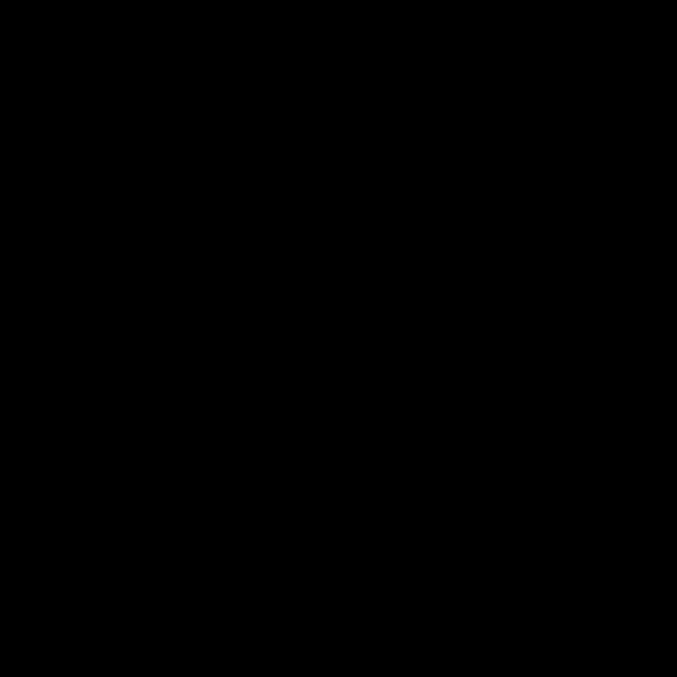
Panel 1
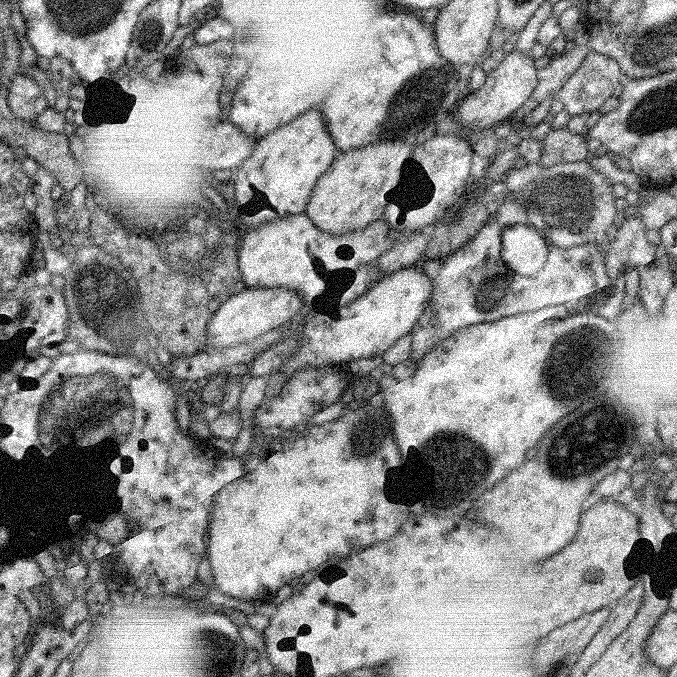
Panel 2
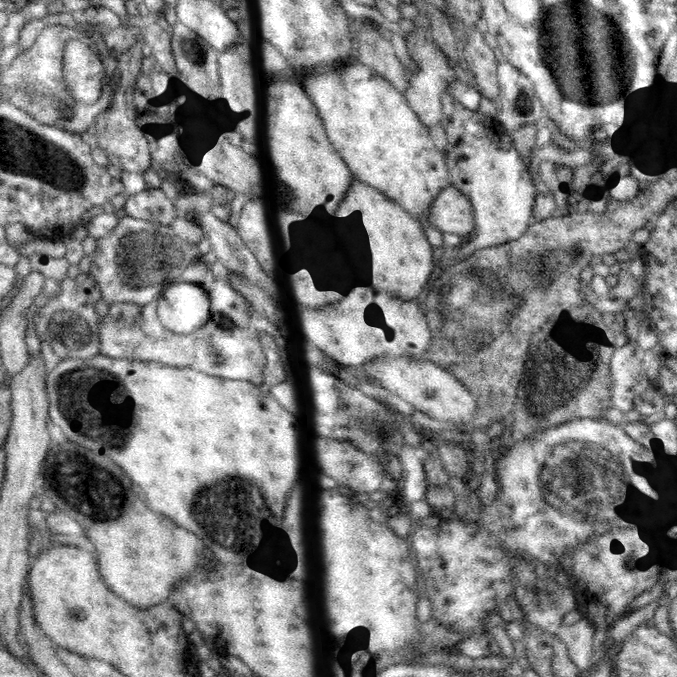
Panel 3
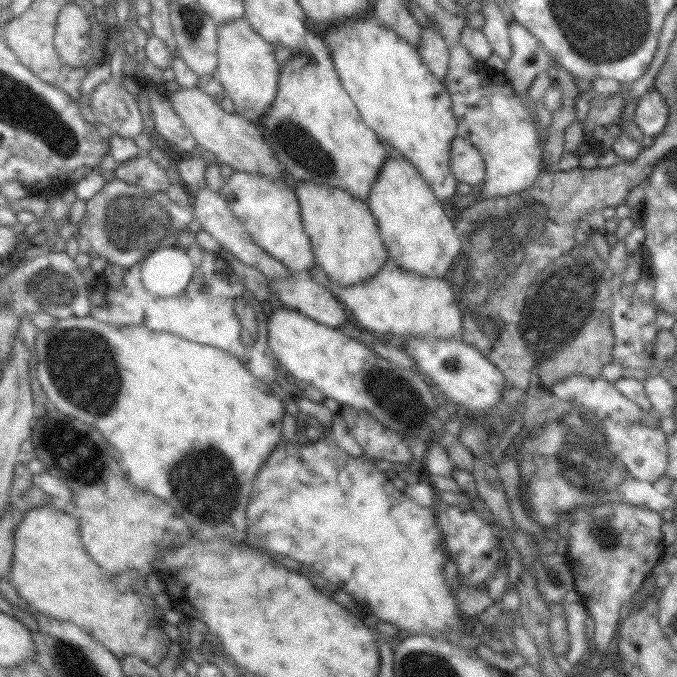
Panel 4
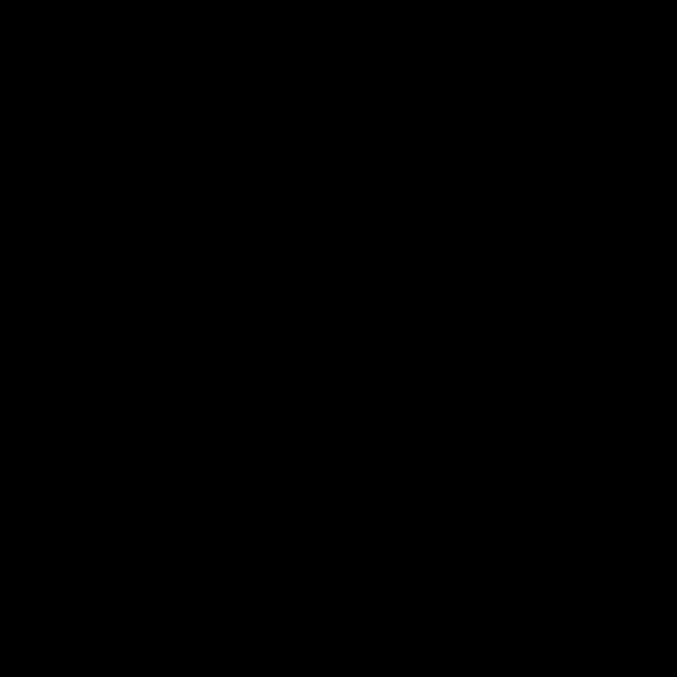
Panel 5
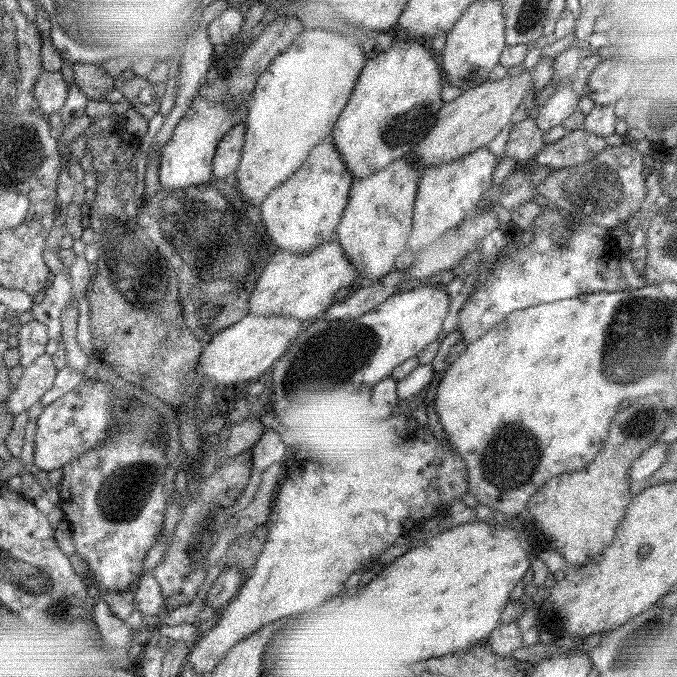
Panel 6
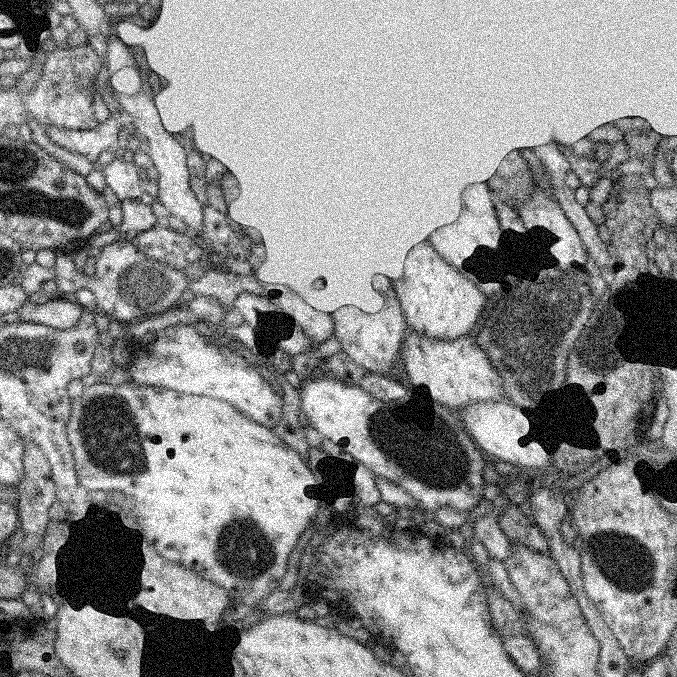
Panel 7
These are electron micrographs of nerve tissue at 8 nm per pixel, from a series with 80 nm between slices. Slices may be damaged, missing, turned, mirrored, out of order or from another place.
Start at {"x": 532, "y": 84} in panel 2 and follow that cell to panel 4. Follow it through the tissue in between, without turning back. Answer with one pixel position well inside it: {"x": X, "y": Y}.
{"x": 234, "y": 141}

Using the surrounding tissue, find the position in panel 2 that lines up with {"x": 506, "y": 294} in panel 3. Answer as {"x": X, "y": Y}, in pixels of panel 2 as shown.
{"x": 160, "y": 229}

